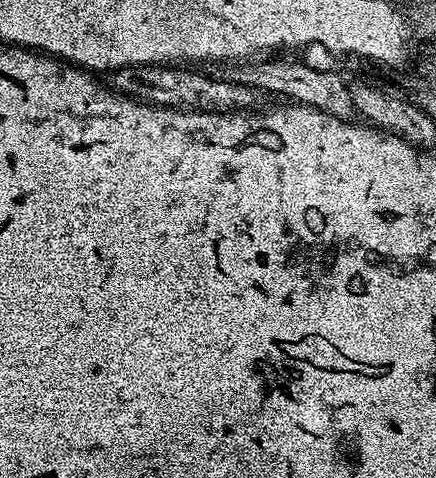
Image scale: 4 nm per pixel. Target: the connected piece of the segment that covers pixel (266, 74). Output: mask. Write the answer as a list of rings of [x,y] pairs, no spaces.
[[[256,59],[251,63],[232,67],[226,73],[227,80],[236,81],[239,85],[245,85],[251,89],[263,93],[281,93],[281,98],[297,105],[310,105],[326,115],[351,118],[354,113],[352,104],[352,91],[348,83],[336,73],[328,69],[315,69],[304,61],[272,61],[276,59]]]

